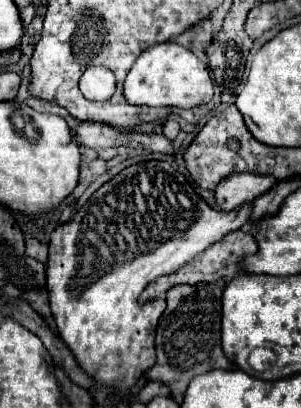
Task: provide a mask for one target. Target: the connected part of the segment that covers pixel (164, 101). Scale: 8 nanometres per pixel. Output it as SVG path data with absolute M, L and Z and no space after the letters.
M163 42L147 48L131 66L123 90L129 104L169 106L183 110L207 104L213 98L213 82L207 64L201 62L189 48L175 42Z

